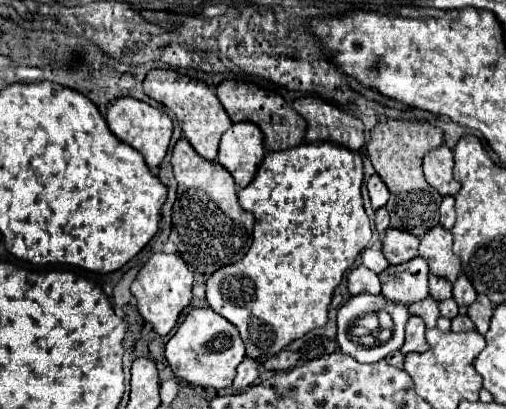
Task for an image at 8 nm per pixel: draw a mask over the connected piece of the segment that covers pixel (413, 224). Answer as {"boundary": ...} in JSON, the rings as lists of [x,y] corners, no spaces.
{"boundary":[[[386,119],[370,131],[370,143],[366,145],[366,151],[376,173],[382,177],[382,181],[390,189],[390,199],[386,203],[386,209],[390,213],[392,227],[398,227],[416,237],[422,237],[426,231],[438,225],[438,219],[440,219],[438,209],[440,209],[442,195],[430,189],[428,181],[424,179],[422,157],[430,149],[436,149],[442,143],[444,143],[442,129],[428,123]]]}

